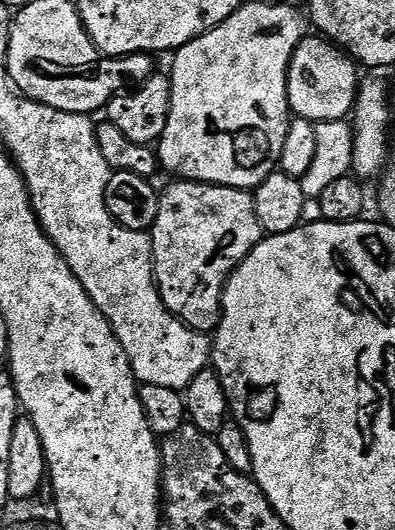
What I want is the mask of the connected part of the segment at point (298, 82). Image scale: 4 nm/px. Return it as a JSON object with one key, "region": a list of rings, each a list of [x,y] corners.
{"region":[[[304,35],[287,67],[287,101],[300,120],[347,120],[359,93],[360,69],[342,48],[336,48],[322,35],[314,35]]]}

